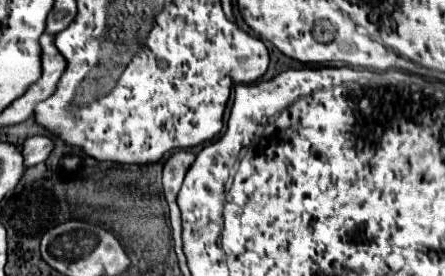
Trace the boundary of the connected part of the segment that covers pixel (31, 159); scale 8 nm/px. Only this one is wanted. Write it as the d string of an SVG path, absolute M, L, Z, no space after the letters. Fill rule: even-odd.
M31 136L23 142L21 146L21 154L23 154L23 166L35 166L39 162L43 162L49 152L53 150L53 140L49 136Z

